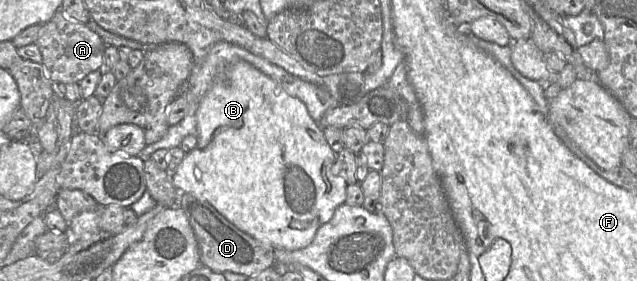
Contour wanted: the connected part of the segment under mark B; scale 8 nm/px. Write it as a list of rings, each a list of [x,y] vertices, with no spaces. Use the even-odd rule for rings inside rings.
[[[241,60],[229,64],[224,69],[220,78],[201,98],[196,112],[196,121],[198,143],[193,150],[186,153],[184,159],[171,174],[174,186],[181,192],[191,194],[208,202],[239,230],[261,241],[263,244],[268,244],[275,250],[283,249],[286,251],[295,251],[303,249],[313,241],[319,227],[327,223],[333,217],[336,208],[345,203],[347,183],[343,176],[335,176],[331,172],[331,167],[336,163],[336,153],[327,143],[323,128],[312,119],[302,101],[290,96],[276,81],[262,73],[250,63]],[[292,221],[304,223],[305,228],[292,228],[290,226]]]

